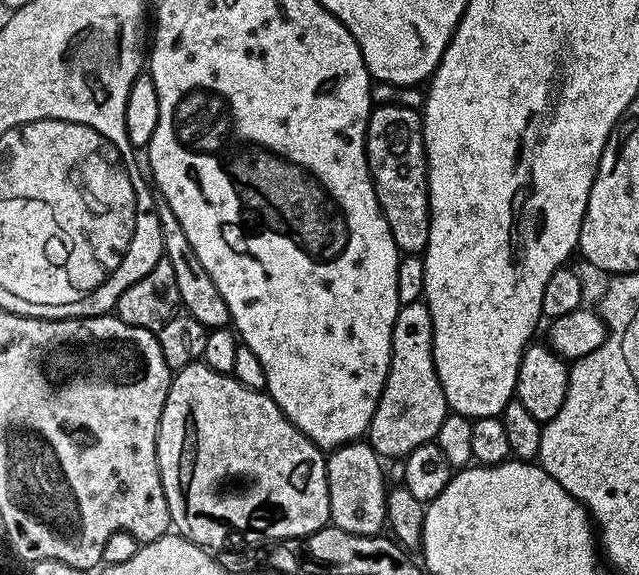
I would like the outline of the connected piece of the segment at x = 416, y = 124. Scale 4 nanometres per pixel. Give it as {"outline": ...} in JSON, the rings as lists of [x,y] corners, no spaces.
{"outline":[[[397,101],[392,103],[383,103],[375,106],[370,113],[370,120],[366,126],[366,160],[370,163],[370,178],[374,180],[374,192],[378,198],[380,209],[392,229],[392,237],[396,241],[399,252],[407,255],[417,255],[425,252],[428,241],[430,240],[430,171],[426,168],[426,133],[424,130],[424,119],[415,108],[405,107]]]}

